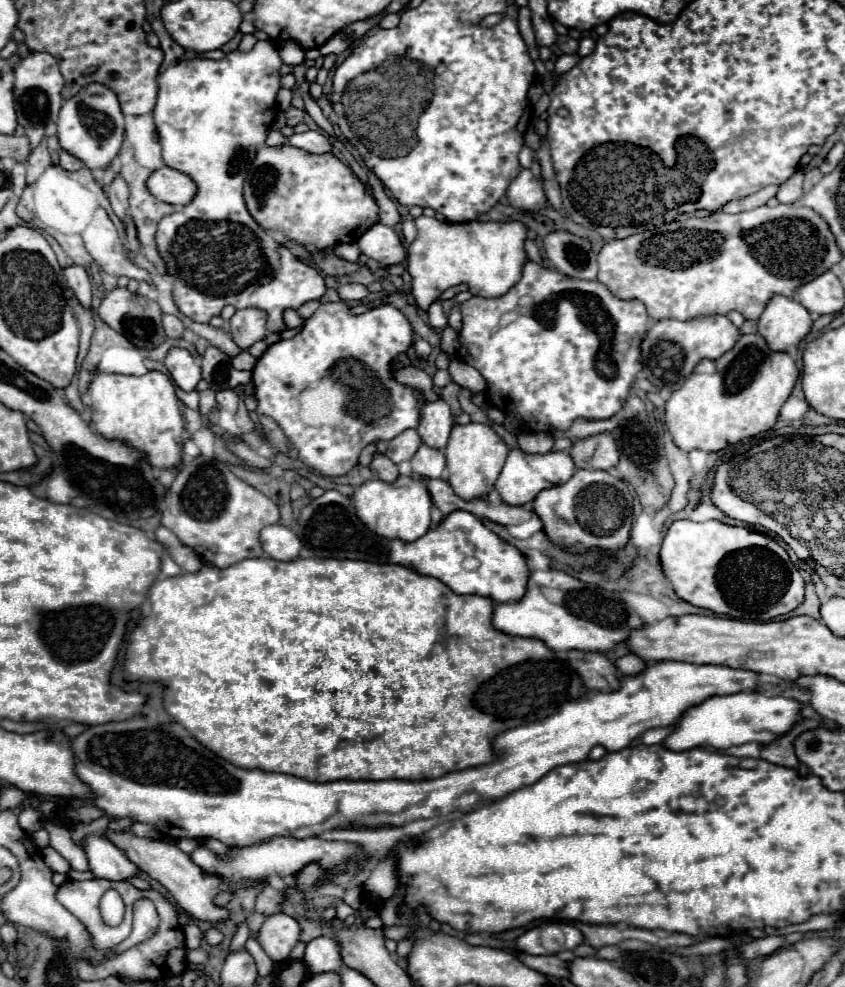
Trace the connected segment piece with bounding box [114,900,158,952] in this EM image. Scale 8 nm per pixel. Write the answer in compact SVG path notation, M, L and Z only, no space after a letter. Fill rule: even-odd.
M138 900L134 906L134 928L132 934L120 944L120 948L114 948L116 952L124 952L156 934L158 928L158 916L156 908L150 900Z

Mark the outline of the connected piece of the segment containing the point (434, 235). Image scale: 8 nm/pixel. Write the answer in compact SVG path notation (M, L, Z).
M416 218L418 236L408 248L408 272L412 276L412 296L416 306L428 312L438 296L452 288L466 284L472 296L498 298L504 296L518 280L528 262L524 242L528 230L518 222L442 222L436 218Z

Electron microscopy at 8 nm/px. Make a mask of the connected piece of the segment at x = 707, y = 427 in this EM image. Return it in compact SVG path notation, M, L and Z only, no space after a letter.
M760 334L740 336L730 352L720 360L702 360L684 386L672 392L666 402L666 428L684 452L720 452L758 432L772 430L796 380L798 368L786 352L770 352Z

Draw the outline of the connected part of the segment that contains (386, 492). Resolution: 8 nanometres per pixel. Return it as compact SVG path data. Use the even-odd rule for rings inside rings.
M398 476L398 480L392 484L382 480L370 480L364 482L360 488L356 488L352 502L364 526L382 538L388 540L398 538L402 542L414 542L430 530L432 500L428 490L424 488L424 480L406 478L406 476Z

